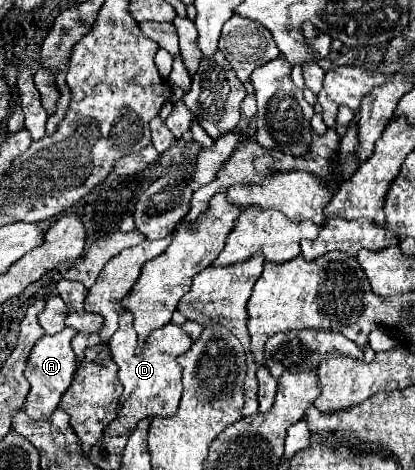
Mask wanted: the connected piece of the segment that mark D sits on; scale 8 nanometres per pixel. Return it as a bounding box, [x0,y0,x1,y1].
[105,311,193,437]

